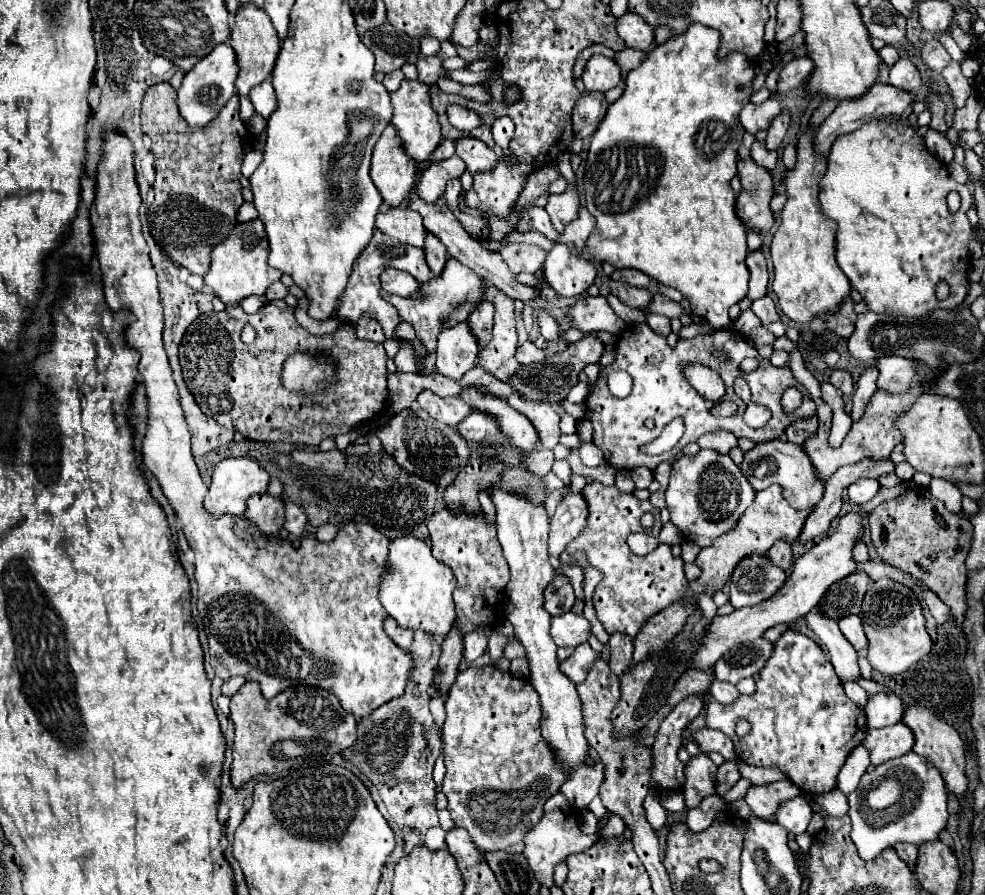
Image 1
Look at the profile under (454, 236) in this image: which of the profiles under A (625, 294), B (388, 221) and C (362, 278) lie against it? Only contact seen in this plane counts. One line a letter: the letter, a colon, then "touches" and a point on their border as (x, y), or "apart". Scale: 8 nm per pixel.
A: apart
B: touches (419, 215)
C: apart

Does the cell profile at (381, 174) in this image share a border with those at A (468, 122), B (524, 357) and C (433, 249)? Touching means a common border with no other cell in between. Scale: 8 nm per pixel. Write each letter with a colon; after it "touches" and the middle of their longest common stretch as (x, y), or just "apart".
A: apart
B: apart
C: apart

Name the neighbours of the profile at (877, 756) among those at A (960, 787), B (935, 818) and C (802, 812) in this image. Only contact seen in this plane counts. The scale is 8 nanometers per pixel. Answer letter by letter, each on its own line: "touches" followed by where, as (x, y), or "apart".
A: touches (911, 731)
B: touches (893, 758)
C: apart

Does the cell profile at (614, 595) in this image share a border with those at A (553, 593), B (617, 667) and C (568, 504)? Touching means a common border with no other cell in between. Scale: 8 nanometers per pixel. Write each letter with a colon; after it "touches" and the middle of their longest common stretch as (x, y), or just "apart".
A: apart
B: touches (623, 634)
C: touches (584, 523)

